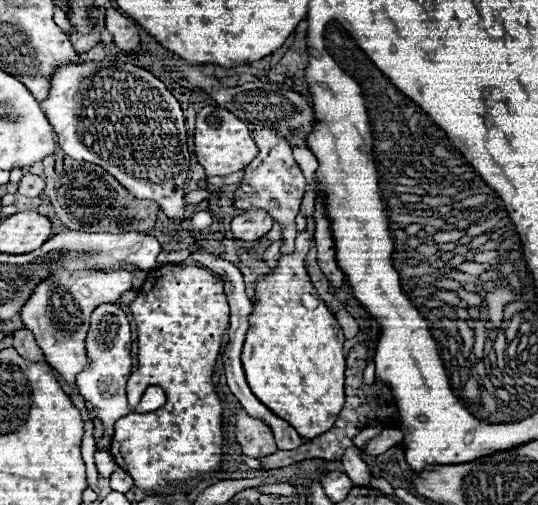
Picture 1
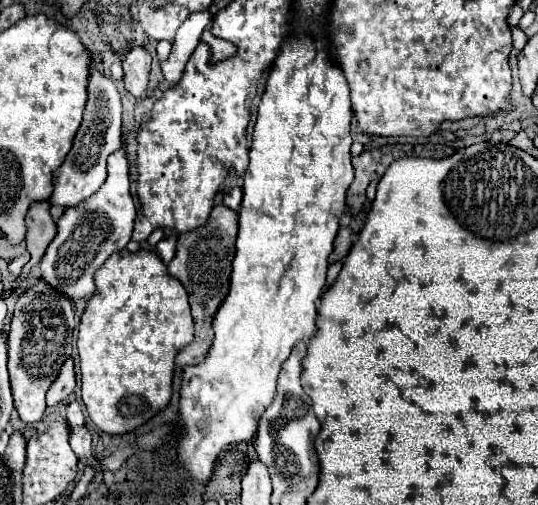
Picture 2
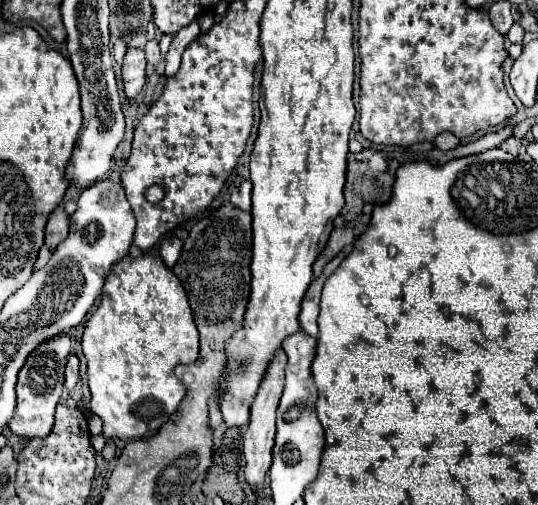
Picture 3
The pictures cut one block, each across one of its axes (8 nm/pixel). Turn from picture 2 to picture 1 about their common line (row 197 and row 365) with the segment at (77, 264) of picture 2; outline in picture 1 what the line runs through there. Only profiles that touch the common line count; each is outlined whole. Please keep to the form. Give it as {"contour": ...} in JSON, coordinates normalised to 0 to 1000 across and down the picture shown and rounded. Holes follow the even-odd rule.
{"contour":[[[190,602],[171,618],[171,653],[164,657],[160,669],[160,701],[171,725],[141,749],[141,768],[149,780],[175,804],[178,828],[193,836],[193,867],[182,875],[186,891],[201,891],[201,859],[212,859],[212,836],[216,828],[227,828],[245,812],[234,792],[234,752],[245,741],[245,709],[242,709],[242,689],[245,689],[245,650],[238,638],[234,618],[219,602]]]}

